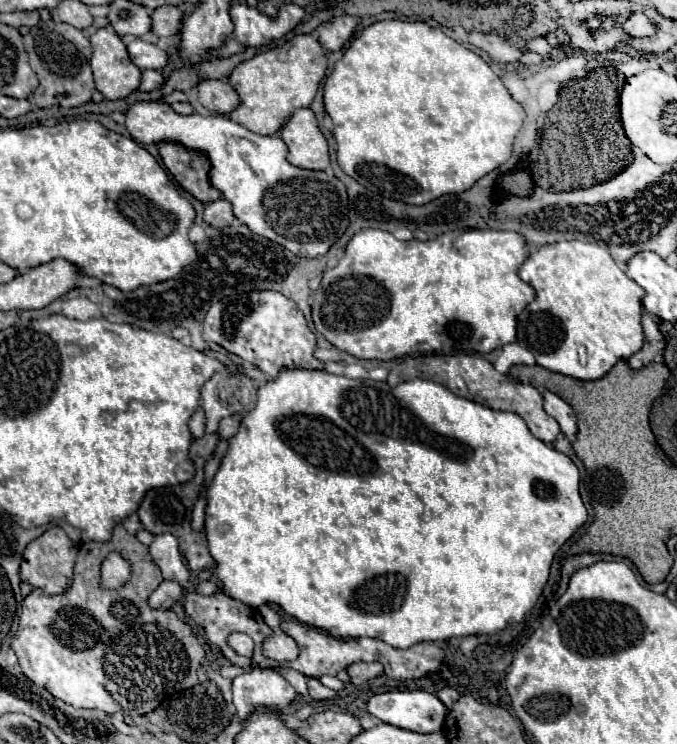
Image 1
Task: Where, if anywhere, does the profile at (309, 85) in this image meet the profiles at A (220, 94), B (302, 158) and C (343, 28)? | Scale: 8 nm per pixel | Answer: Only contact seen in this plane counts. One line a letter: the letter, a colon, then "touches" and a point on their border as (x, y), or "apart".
A: touches (237, 95)
B: touches (290, 115)
C: touches (319, 42)

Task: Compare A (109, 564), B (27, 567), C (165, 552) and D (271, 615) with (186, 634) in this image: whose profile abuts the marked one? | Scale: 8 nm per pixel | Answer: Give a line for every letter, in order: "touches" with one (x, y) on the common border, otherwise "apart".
A: touches (116, 587)
B: touches (70, 581)
C: touches (155, 562)
D: apart

